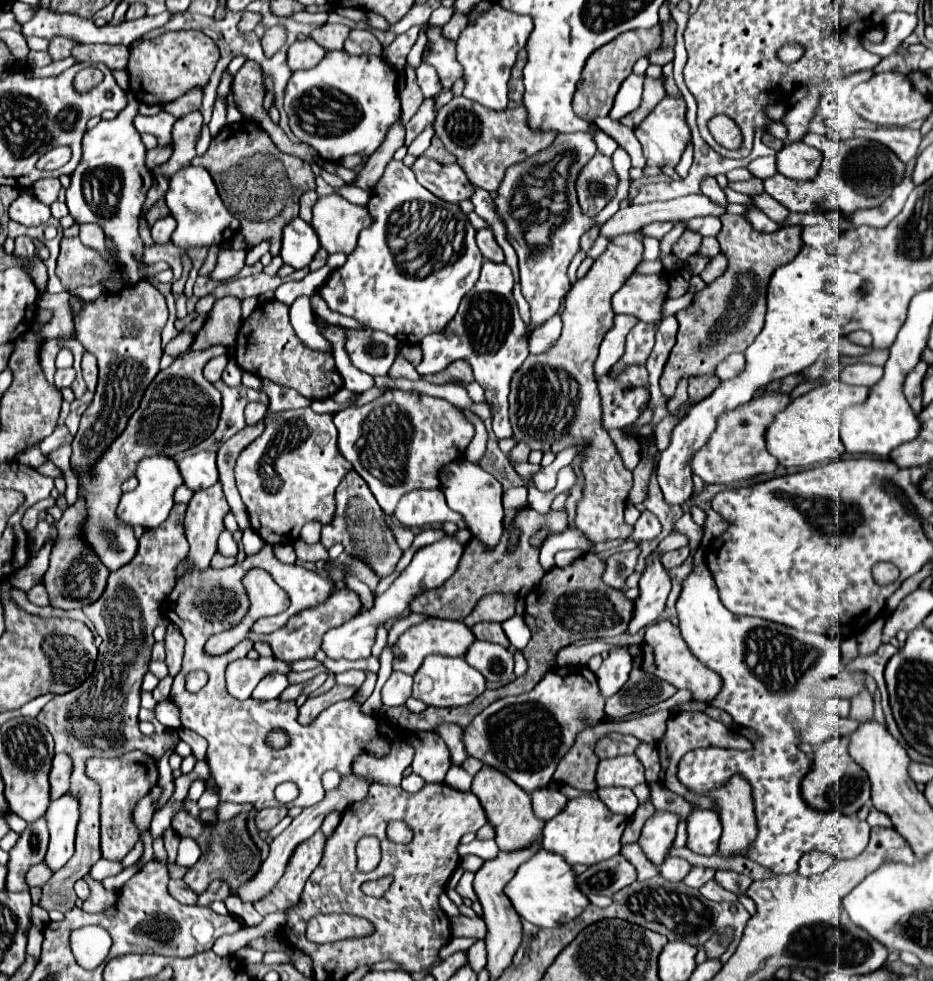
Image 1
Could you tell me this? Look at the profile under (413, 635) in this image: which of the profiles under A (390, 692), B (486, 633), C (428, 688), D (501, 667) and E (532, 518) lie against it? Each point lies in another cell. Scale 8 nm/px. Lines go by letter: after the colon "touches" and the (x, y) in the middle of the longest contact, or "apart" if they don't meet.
A: touches (402, 672)
B: touches (473, 633)
C: touches (436, 654)
D: touches (469, 647)
E: touches (447, 618)

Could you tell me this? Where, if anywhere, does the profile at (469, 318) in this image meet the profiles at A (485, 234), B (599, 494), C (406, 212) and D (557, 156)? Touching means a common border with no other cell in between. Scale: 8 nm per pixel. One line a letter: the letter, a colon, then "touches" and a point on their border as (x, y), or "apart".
A: touches (493, 261)
B: touches (509, 393)
C: touches (458, 306)
D: touches (525, 331)

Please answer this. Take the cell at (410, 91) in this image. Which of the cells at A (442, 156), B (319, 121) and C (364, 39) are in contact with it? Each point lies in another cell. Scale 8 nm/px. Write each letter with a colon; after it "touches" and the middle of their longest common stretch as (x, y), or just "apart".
A: apart
B: touches (400, 105)
C: apart

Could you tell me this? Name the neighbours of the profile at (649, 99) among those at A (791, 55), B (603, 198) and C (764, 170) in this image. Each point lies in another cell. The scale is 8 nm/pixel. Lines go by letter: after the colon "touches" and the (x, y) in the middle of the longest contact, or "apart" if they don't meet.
A: apart
B: apart
C: apart

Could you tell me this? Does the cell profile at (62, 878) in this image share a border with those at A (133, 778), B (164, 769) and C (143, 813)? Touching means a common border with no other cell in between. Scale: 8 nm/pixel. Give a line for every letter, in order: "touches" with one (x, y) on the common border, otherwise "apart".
A: touches (99, 785)
B: touches (165, 751)
C: apart

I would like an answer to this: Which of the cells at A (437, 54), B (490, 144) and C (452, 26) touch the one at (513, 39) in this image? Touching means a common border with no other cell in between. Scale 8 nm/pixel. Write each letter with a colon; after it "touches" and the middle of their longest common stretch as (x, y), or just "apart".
A: touches (457, 59)
B: touches (483, 105)
C: touches (461, 31)

